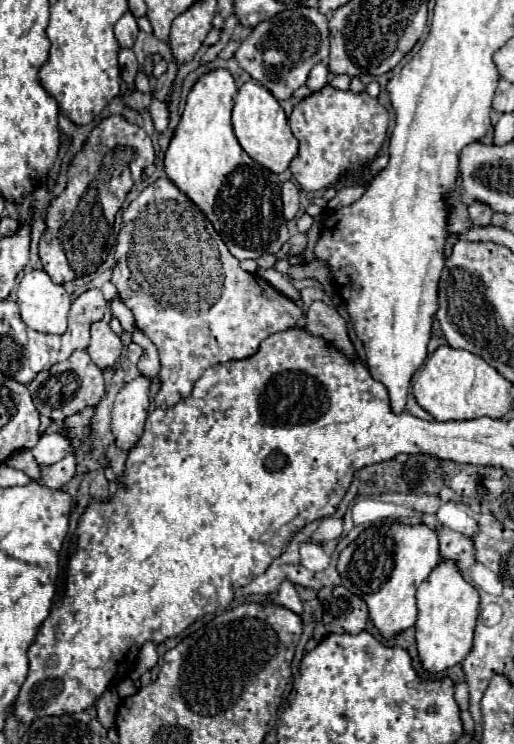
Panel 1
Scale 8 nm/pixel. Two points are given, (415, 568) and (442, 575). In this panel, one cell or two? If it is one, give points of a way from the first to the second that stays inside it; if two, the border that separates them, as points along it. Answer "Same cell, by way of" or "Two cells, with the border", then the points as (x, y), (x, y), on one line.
Two cells, with the border (414, 626), (417, 619), (417, 588), (419, 588), (419, 586), (431, 575), (431, 572), (440, 564), (440, 561)

